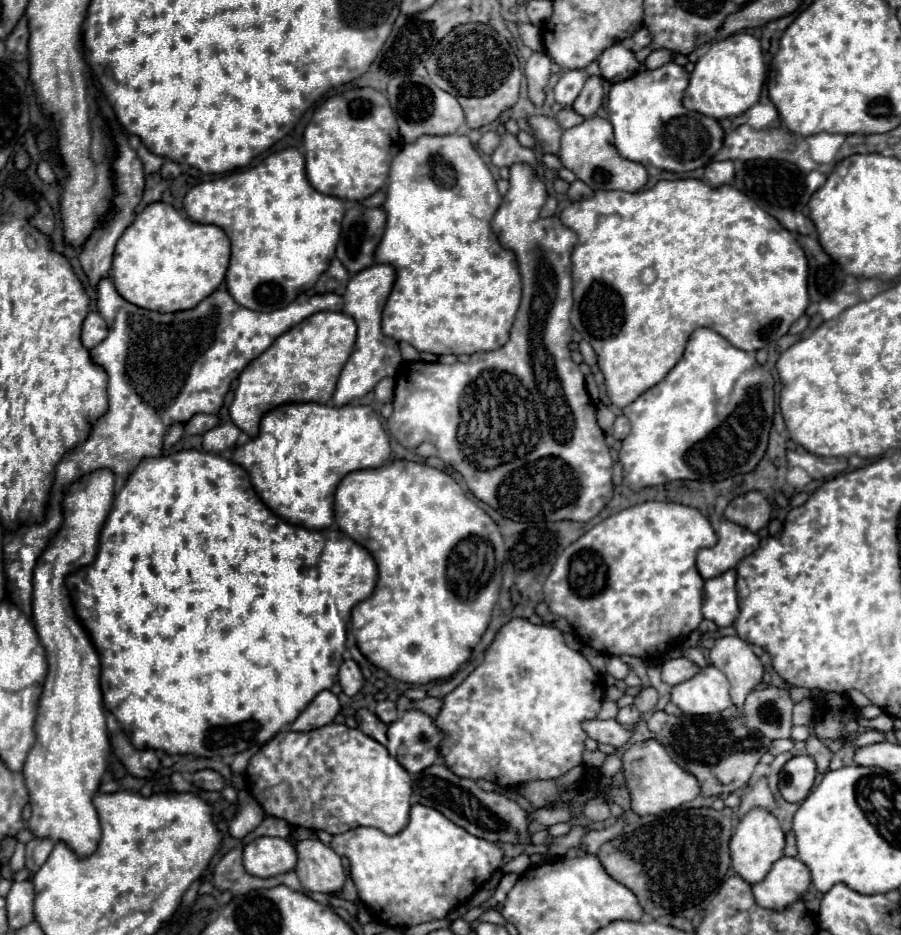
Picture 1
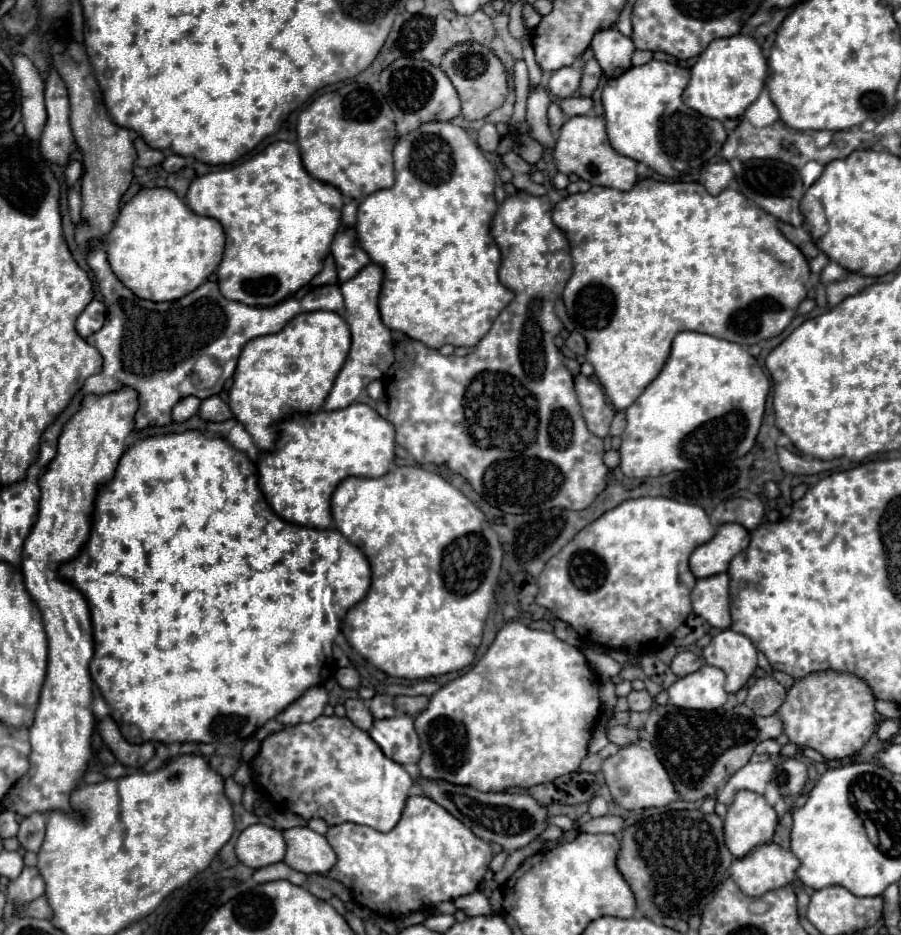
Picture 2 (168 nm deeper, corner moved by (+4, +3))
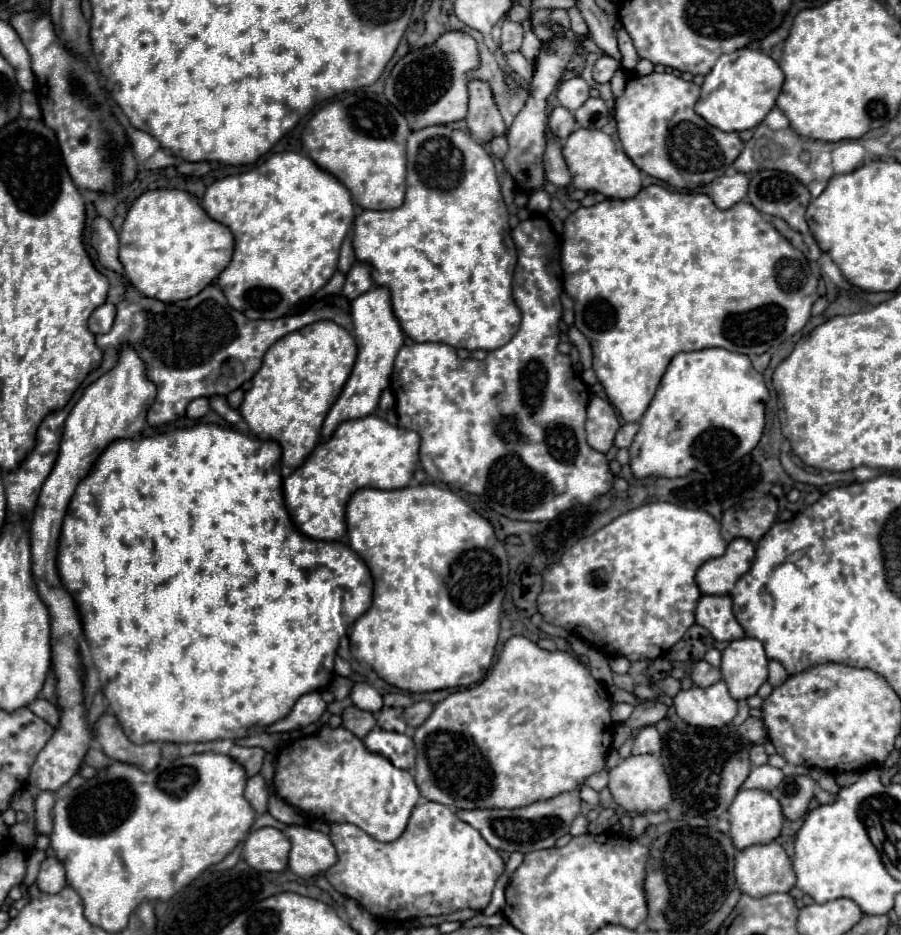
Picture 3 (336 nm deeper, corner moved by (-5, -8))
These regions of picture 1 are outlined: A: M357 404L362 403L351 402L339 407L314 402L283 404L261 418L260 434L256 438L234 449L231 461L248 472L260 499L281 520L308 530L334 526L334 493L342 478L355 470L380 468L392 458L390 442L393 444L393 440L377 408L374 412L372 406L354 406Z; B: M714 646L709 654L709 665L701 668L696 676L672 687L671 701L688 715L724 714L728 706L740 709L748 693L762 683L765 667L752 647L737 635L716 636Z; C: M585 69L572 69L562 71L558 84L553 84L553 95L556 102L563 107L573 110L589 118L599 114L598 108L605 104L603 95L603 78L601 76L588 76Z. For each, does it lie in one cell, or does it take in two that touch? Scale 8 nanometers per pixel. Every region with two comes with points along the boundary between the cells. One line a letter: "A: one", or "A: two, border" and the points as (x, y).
A: one
B: two, border (710, 665), (717, 667), (728, 680), (728, 692), (734, 707)
C: two, border (589, 76), (571, 104), (571, 107)

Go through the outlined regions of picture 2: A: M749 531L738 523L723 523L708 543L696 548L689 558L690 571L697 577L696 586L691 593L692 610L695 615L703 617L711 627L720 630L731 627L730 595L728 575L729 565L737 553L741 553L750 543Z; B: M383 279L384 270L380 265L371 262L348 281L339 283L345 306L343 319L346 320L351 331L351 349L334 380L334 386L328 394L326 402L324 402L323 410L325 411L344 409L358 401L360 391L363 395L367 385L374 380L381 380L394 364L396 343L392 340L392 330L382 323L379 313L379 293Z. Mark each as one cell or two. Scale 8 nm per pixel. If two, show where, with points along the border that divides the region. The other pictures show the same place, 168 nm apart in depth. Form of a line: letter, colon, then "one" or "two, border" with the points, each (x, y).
A: two, border (726, 572), (717, 572), (697, 579)
B: one

